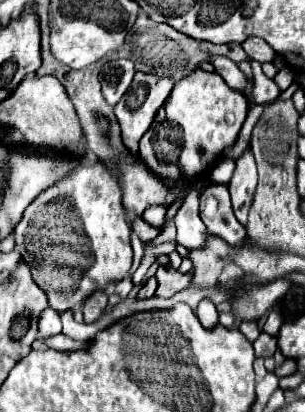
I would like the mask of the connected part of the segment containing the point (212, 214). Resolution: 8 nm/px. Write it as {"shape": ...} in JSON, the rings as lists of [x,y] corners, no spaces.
{"shape":[[[207,186],[201,194],[203,220],[209,234],[223,236],[229,246],[243,246],[247,240],[245,228],[239,224],[231,210],[227,186]]]}

